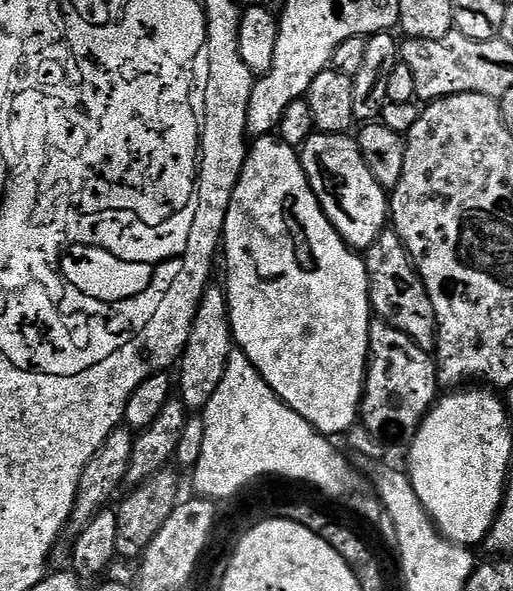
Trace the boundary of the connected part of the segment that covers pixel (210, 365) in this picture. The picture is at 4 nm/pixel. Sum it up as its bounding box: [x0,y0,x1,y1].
[179,284,234,411]

